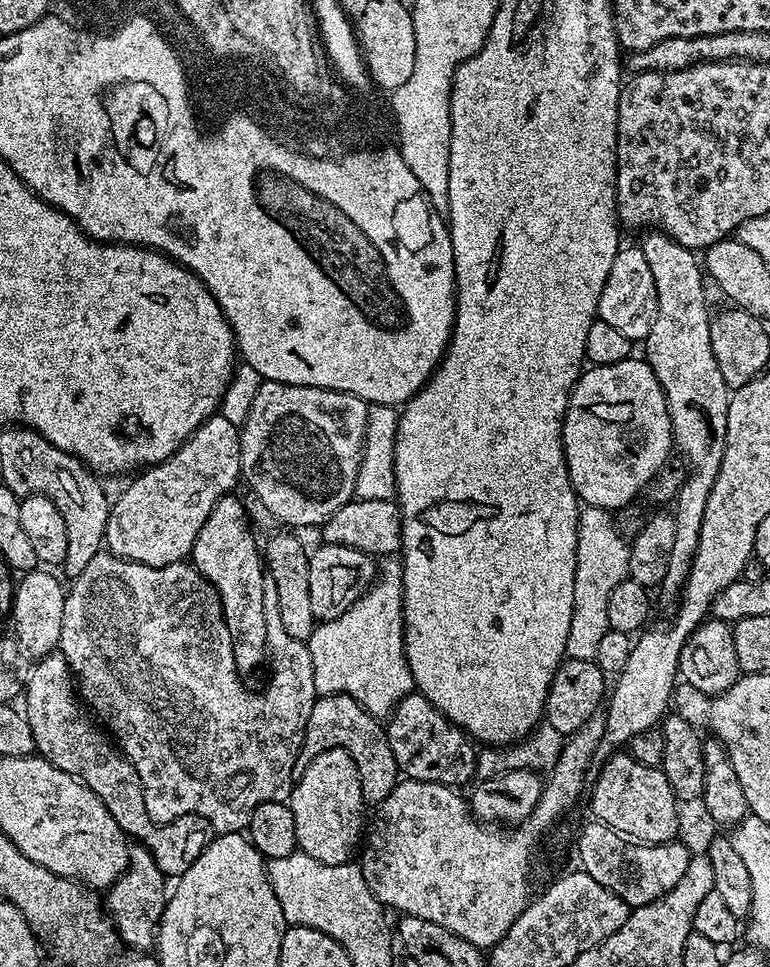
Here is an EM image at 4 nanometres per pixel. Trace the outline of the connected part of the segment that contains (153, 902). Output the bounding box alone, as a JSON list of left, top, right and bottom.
[106,846,169,950]

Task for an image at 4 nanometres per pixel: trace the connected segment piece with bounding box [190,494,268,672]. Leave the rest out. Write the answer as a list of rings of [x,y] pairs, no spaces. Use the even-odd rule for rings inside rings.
[[[236,494],[226,495],[216,503],[214,510],[210,510],[210,518],[206,518],[202,530],[198,530],[198,538],[194,542],[190,557],[192,567],[198,569],[216,587],[216,592],[220,596],[224,621],[230,630],[230,642],[234,650],[234,666],[237,672],[241,672],[244,668],[249,668],[252,672],[252,664],[256,664],[256,660],[266,660],[268,655],[266,614],[262,610],[266,569],[262,559],[262,548],[259,543],[256,545],[255,535],[257,536],[257,533],[248,518],[248,511],[244,509],[243,499]]]

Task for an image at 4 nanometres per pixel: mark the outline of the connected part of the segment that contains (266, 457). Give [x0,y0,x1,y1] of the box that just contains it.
[239,380,368,530]

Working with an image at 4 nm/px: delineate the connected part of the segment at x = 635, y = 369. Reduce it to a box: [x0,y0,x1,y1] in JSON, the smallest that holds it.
[562,358,674,510]

